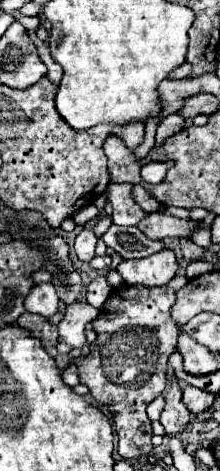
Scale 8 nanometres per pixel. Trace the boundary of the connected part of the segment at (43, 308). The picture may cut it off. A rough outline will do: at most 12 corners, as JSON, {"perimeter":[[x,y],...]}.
{"perimeter":[[36,284],[24,308],[50,318],[58,312],[52,284]]}

